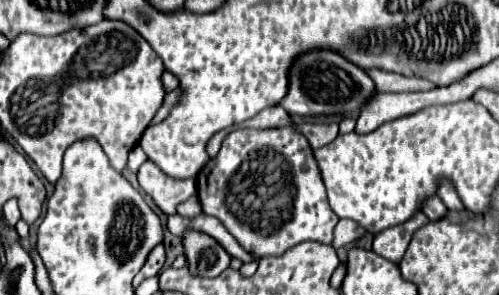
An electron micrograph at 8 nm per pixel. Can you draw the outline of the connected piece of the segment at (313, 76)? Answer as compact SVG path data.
M316 50L304 52L304 56L300 56L300 60L296 60L296 64L292 64L288 70L288 92L280 106L284 106L288 114L298 116L348 114L360 110L374 92L374 82L364 70L354 66L350 60L344 60L344 56L338 52Z

